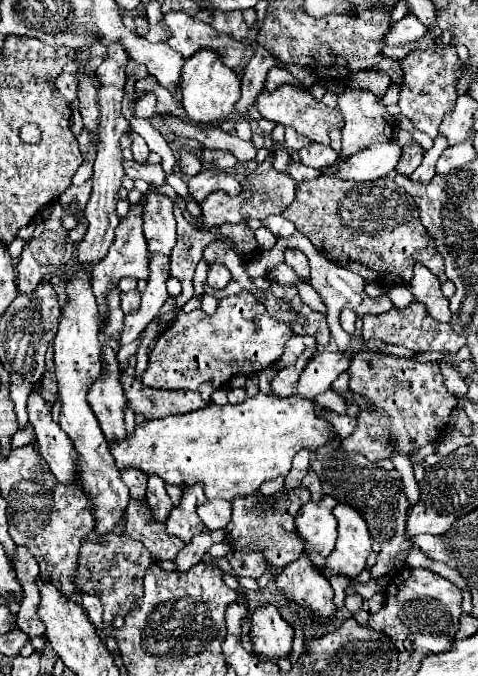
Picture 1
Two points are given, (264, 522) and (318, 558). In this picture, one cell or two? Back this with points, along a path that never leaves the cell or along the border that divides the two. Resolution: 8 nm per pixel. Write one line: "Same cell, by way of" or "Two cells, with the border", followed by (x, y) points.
Two cells, with the border (305, 552), (303, 539), (299, 538), (297, 529), (295, 528), (295, 518), (298, 516), (299, 510), (305, 504), (308, 504), (311, 500)

